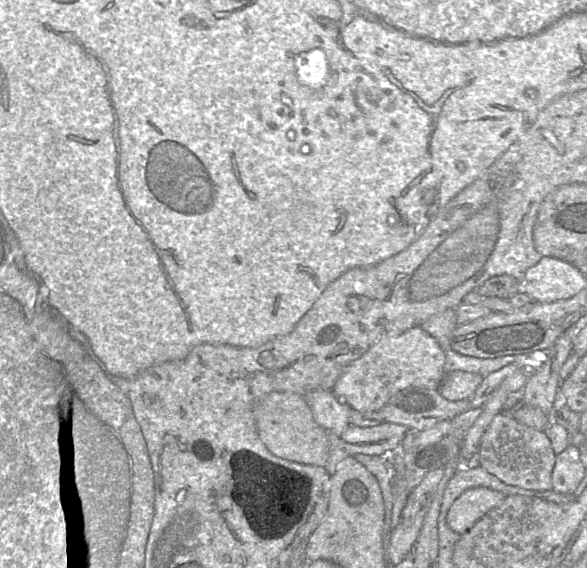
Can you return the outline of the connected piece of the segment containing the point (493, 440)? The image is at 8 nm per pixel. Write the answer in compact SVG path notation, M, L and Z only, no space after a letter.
M499 412L483 434L478 454L480 467L508 485L535 491L552 489L556 454L545 430L524 425L512 415Z

